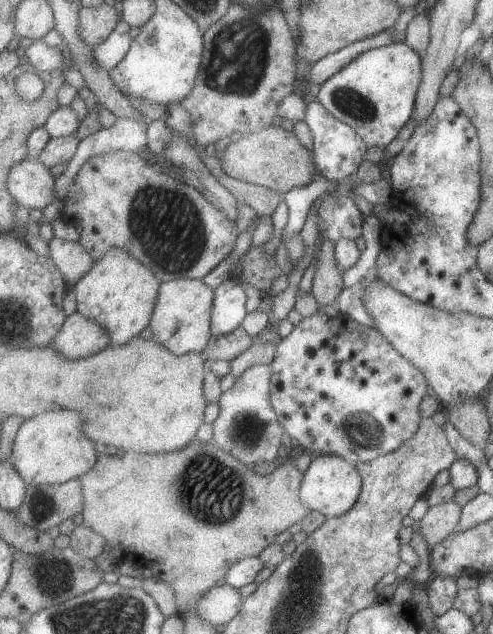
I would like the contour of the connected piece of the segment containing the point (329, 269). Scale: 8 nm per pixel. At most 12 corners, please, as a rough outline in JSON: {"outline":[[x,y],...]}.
{"outline":[[326,241],[316,267],[313,293],[332,306],[344,293],[337,243]]}

